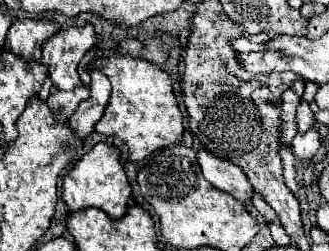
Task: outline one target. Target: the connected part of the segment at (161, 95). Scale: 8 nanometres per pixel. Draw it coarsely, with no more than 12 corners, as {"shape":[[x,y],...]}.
{"shape":[[99,57],[111,99],[95,131],[129,161],[181,143],[173,81],[141,57]]}

